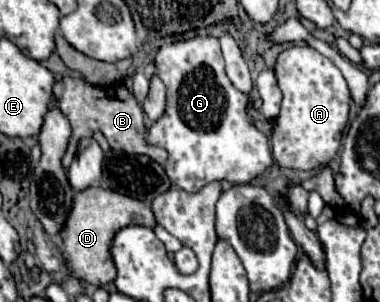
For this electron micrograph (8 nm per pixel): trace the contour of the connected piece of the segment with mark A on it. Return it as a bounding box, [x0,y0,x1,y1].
[272,45,350,169]

